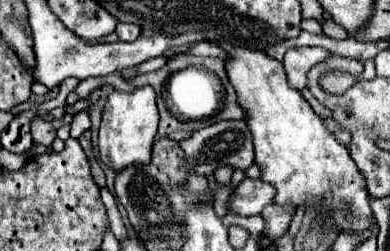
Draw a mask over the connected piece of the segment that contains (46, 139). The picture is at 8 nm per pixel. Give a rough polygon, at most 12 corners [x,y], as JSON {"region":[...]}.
{"region":[[42,116],[30,122],[36,144],[50,146],[56,138],[56,128]]}

